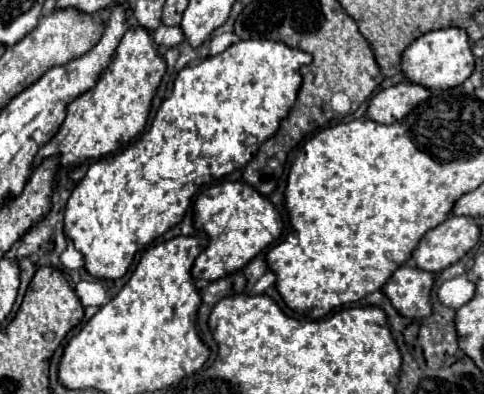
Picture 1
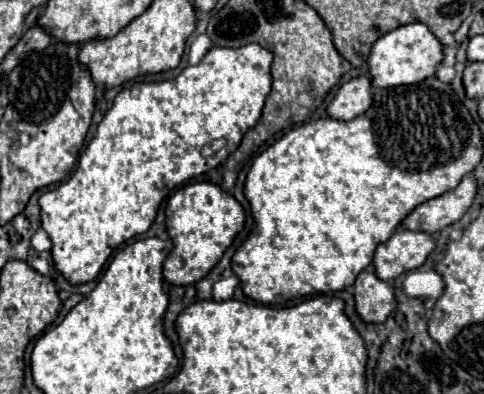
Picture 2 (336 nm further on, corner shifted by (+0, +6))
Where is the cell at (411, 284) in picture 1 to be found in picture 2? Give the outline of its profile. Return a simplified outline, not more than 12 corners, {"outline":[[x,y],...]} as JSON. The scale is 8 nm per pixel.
{"outline":[[364,270],[354,282],[356,310],[382,324],[396,310],[394,286]]}

